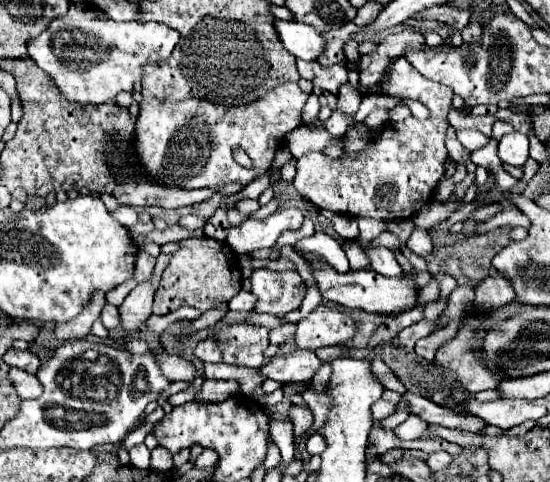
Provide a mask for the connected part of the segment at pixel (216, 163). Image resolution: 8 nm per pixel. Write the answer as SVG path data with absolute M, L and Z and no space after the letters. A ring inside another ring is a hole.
M283 82L255 102L225 106L205 98L185 98L181 102L141 102L135 126L137 150L143 166L155 182L179 188L207 188L229 182L249 184L273 162L280 142L303 124L301 110L309 94L295 82ZM241 148L253 160L253 170L239 166L233 152Z

